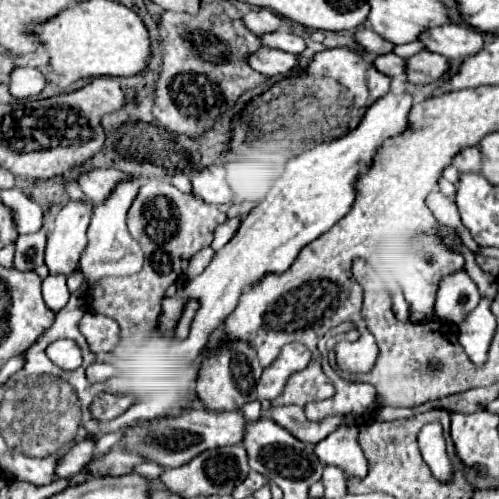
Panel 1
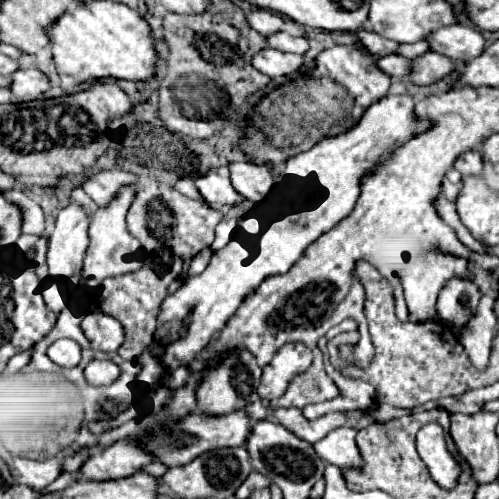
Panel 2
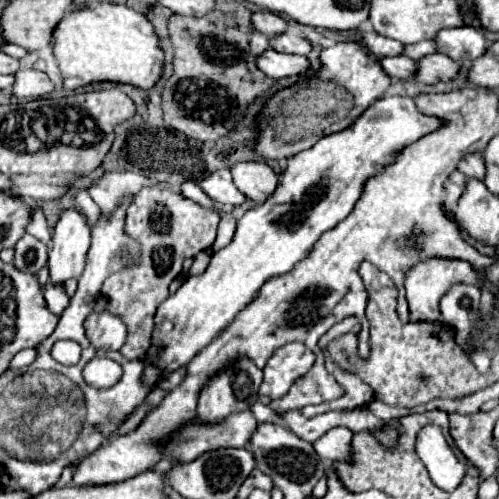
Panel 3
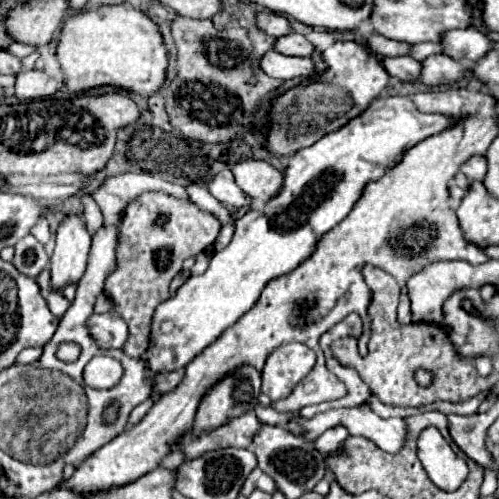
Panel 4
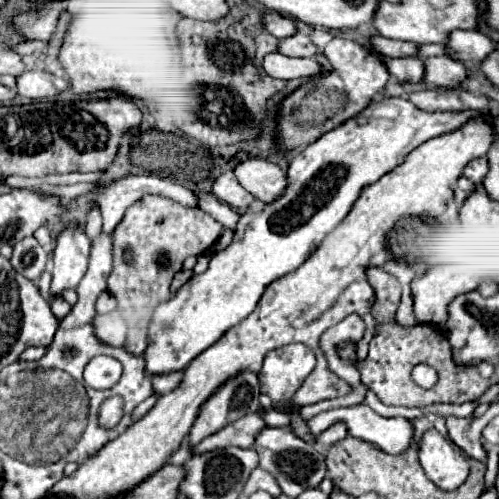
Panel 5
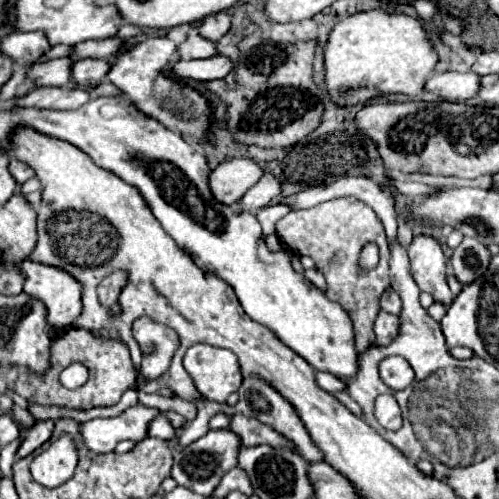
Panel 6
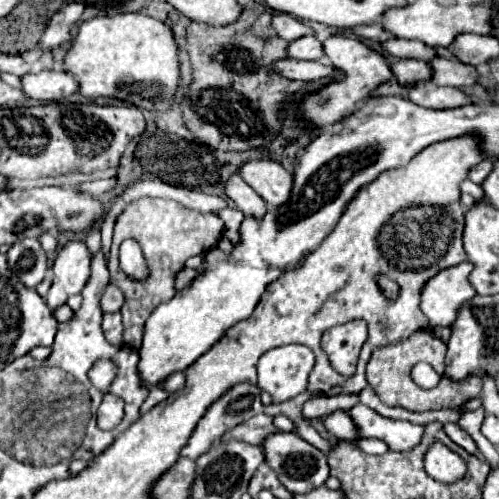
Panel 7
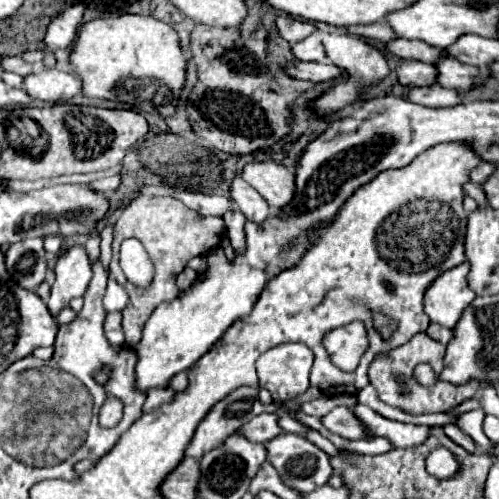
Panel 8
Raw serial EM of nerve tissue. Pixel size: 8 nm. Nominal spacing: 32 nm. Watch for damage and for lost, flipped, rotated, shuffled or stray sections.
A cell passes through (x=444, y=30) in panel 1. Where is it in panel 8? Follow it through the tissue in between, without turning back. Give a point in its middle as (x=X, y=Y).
(x=472, y=49)

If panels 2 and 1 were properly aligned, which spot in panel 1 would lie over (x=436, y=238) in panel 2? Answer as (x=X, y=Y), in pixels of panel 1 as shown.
(x=436, y=238)

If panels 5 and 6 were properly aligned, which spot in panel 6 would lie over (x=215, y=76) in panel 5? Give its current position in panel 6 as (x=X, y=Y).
(x=283, y=76)

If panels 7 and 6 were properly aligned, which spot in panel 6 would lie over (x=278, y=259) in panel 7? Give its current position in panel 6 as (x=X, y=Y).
(x=220, y=259)

